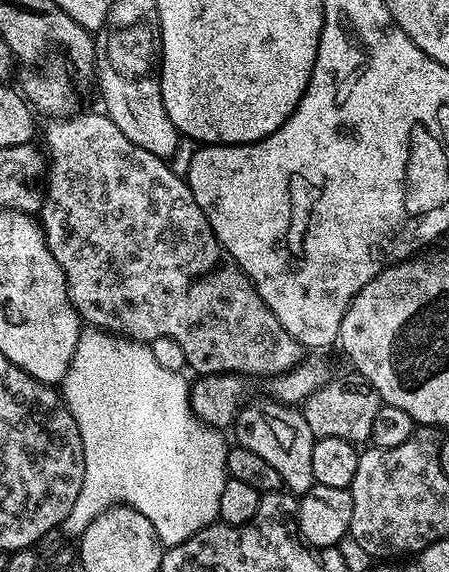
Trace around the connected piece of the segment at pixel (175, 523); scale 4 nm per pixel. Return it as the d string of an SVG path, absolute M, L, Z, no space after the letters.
M92 327L82 332L67 375L59 383L59 392L79 427L83 443L83 487L79 487L75 507L65 516L66 538L80 538L91 519L112 505L129 505L139 515L145 515L165 547L191 539L191 535L218 520L219 495L223 495L227 480L225 468L230 446L225 445L226 434L222 430L204 425L193 414L189 405L190 382L185 381L185 376L184 372L167 371L167 367L160 366L144 341L130 341Z

